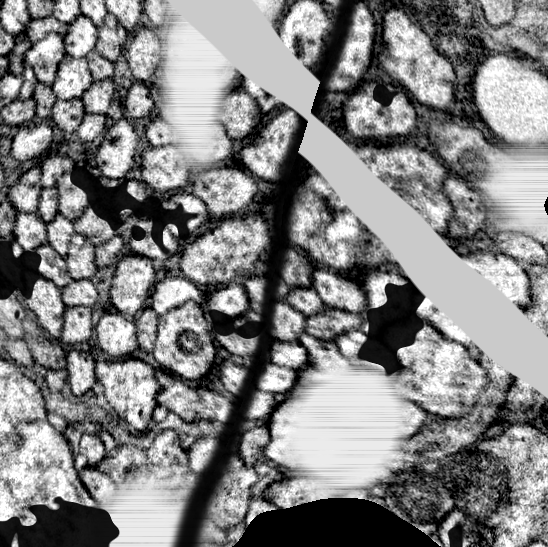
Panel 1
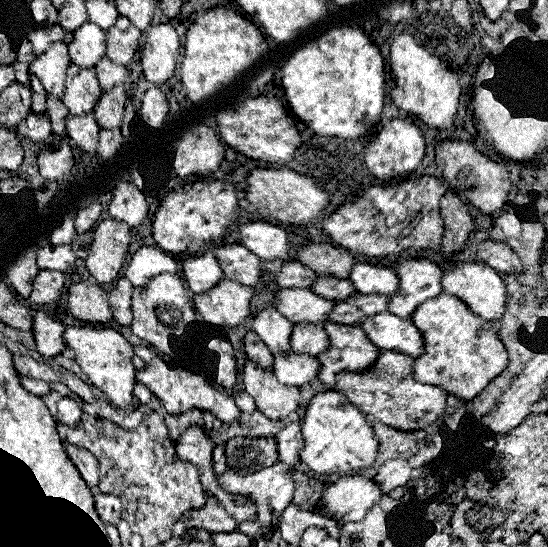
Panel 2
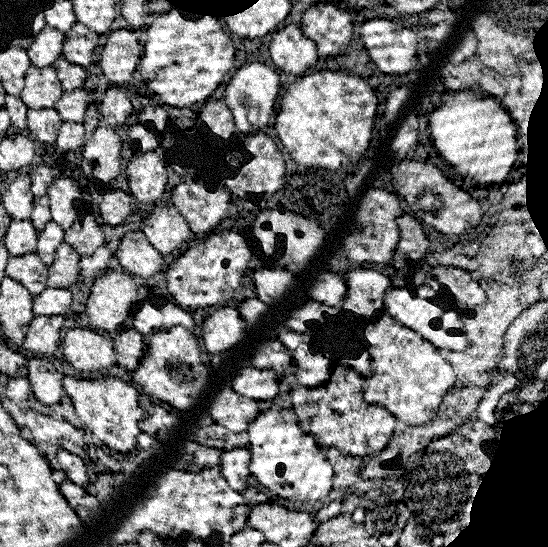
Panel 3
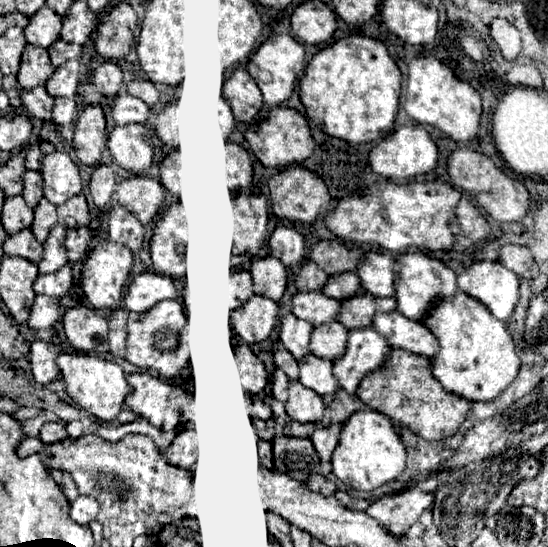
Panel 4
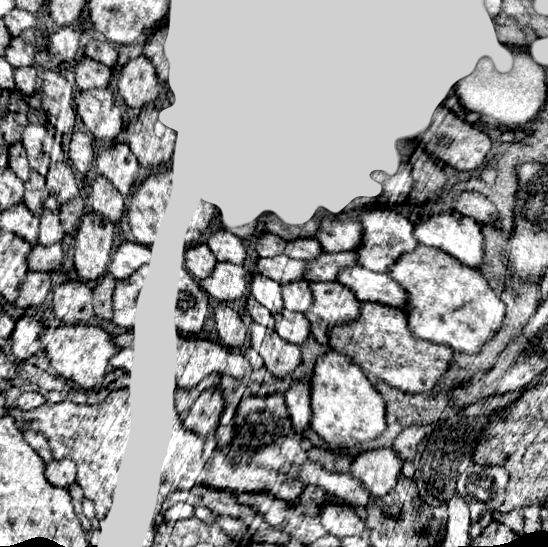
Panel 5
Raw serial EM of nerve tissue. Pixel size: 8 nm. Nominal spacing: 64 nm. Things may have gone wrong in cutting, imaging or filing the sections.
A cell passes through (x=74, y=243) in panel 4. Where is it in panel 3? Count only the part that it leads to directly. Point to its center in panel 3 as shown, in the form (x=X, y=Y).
(x=96, y=263)

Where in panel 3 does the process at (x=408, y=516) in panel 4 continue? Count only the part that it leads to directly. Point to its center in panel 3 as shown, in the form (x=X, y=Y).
(x=288, y=529)

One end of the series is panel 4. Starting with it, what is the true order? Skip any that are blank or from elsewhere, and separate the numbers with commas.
4, 5, 2, 1, 3

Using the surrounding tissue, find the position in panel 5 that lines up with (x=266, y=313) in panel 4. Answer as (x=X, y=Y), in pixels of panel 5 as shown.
(x=230, y=274)

